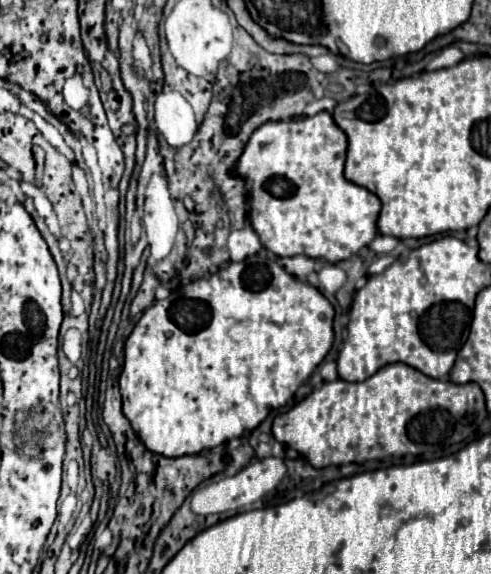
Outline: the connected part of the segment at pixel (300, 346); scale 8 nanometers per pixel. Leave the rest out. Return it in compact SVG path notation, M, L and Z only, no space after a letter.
M247 258L243 262L231 262L227 268L219 270L217 274L183 286L181 290L173 292L169 298L155 302L151 308L147 308L143 312L143 316L139 318L139 322L135 324L133 332L129 334L129 338L125 342L125 364L123 364L123 372L119 376L119 388L121 388L121 396L123 396L123 414L129 418L135 434L143 440L143 444L151 452L167 456L167 458L199 454L201 450L209 450L209 448L223 444L225 440L239 438L243 432L255 430L267 418L267 414L271 410L285 406L293 398L297 388L323 362L323 358L327 356L327 352L333 344L333 316L335 316L335 312L333 312L331 302L315 286L297 280L295 276L285 272L285 268L279 266L275 260Z

